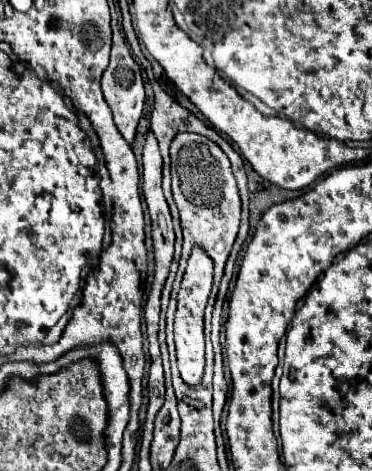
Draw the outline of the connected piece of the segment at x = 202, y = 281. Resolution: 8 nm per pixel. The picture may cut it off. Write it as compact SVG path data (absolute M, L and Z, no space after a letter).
M194 250L182 276L178 292L178 310L174 318L174 344L176 344L178 370L182 380L190 386L200 382L204 372L204 308L210 288L212 288L212 260L202 250Z

